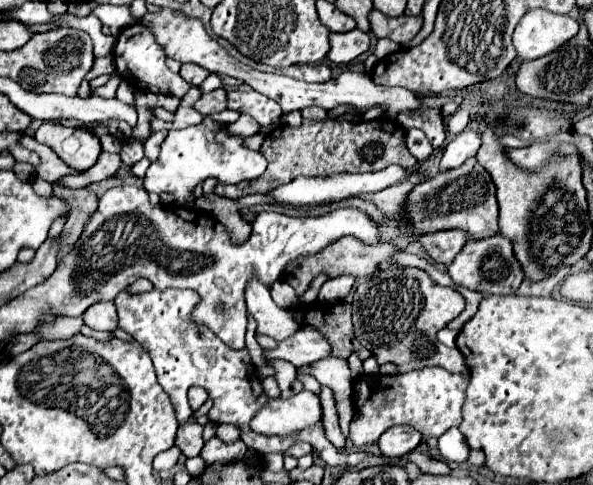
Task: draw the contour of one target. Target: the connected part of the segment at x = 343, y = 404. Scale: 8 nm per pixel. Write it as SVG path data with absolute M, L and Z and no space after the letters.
M329 357L313 363L311 375L321 383L333 389L335 401L337 401L337 411L341 417L341 431L347 437L349 435L349 419L351 419L351 409L349 409L349 395L351 395L351 369L347 359L341 357Z

